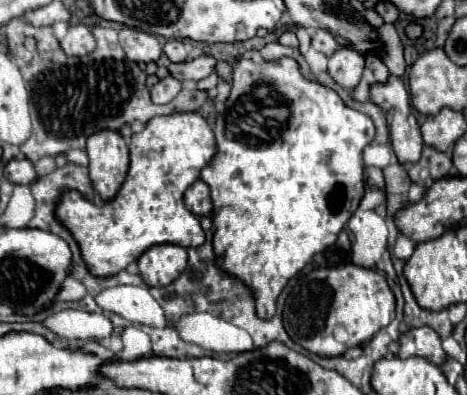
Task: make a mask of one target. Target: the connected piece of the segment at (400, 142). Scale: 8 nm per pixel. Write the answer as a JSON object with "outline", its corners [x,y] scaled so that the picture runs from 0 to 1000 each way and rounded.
{"outline":[[[835,187],[822,213],[814,208],[797,213],[788,253],[809,273],[822,273],[822,284],[831,284],[839,375],[852,405],[861,415],[865,410],[887,415],[899,400],[908,359],[899,344],[899,319],[878,278],[878,253],[865,203]]]}

